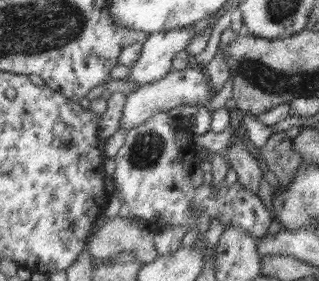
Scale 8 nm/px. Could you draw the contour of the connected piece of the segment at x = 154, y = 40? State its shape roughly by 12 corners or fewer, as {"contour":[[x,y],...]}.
{"contour":[[192,26],[148,34],[126,80],[162,79],[194,44]]}

